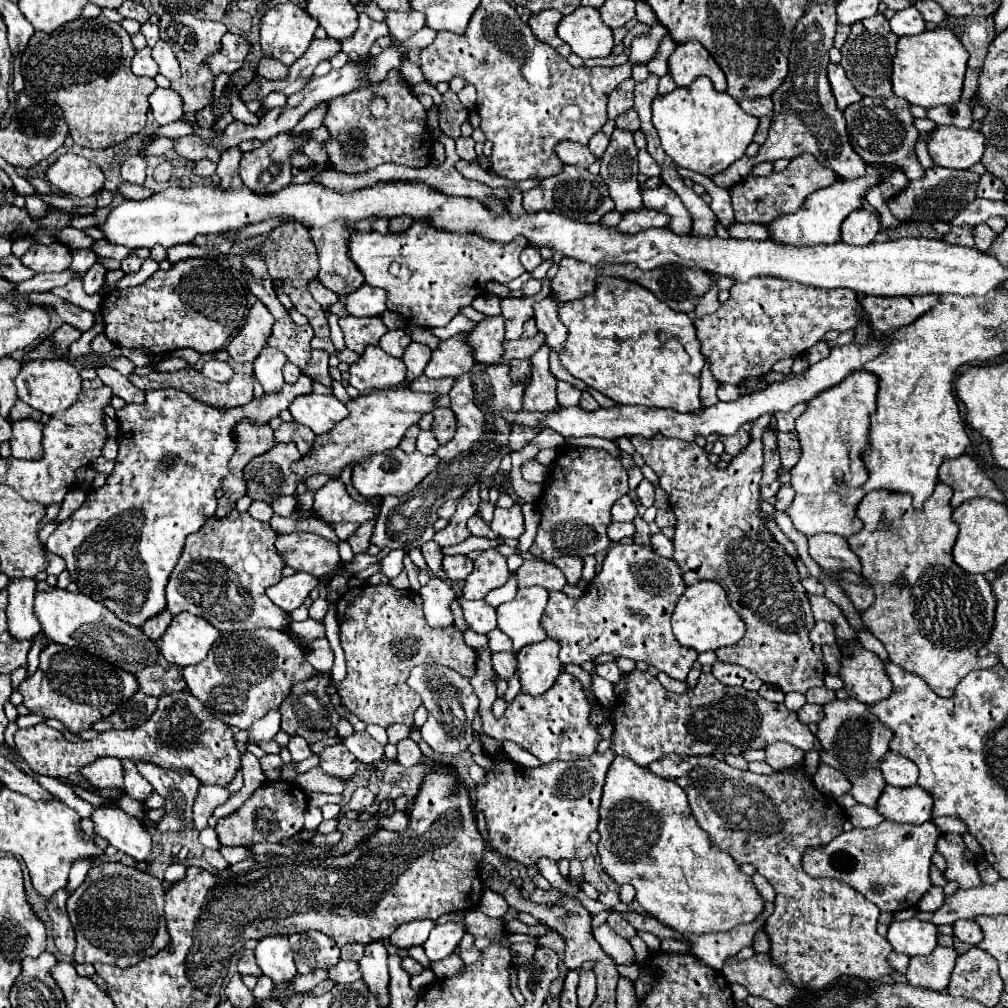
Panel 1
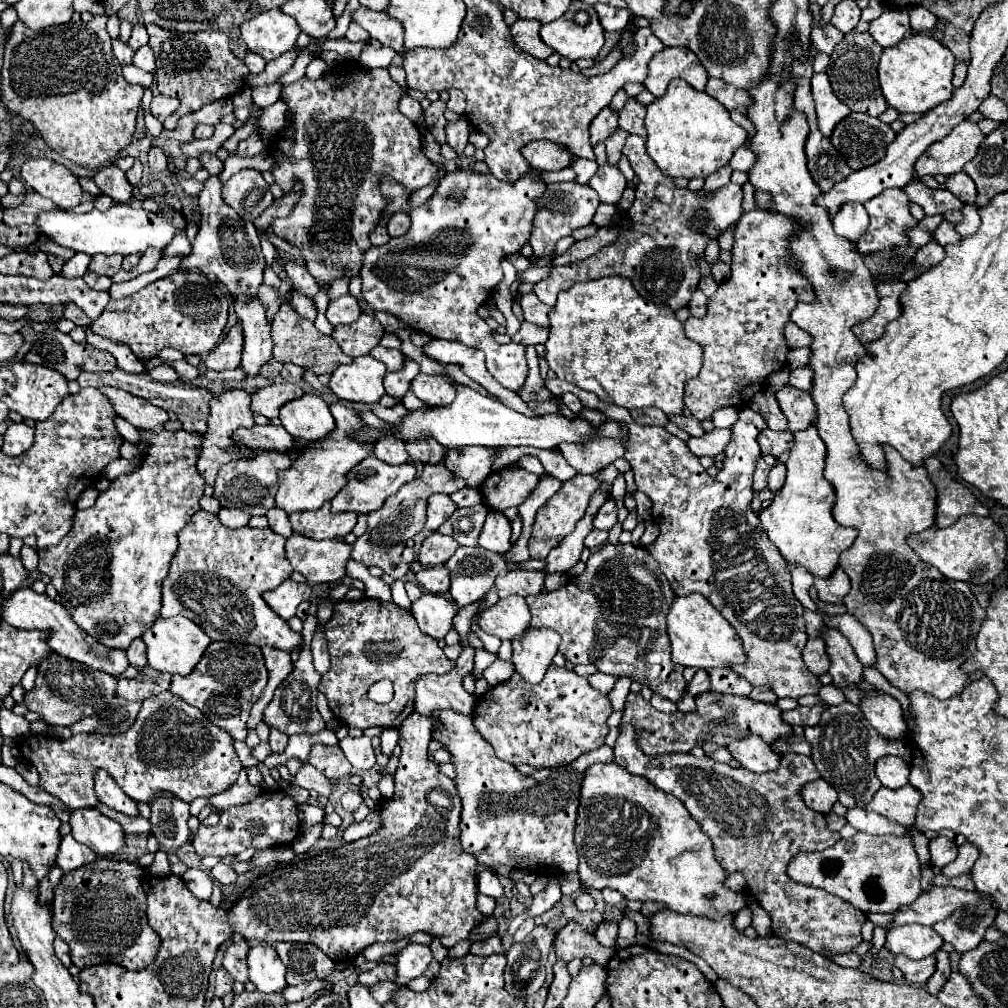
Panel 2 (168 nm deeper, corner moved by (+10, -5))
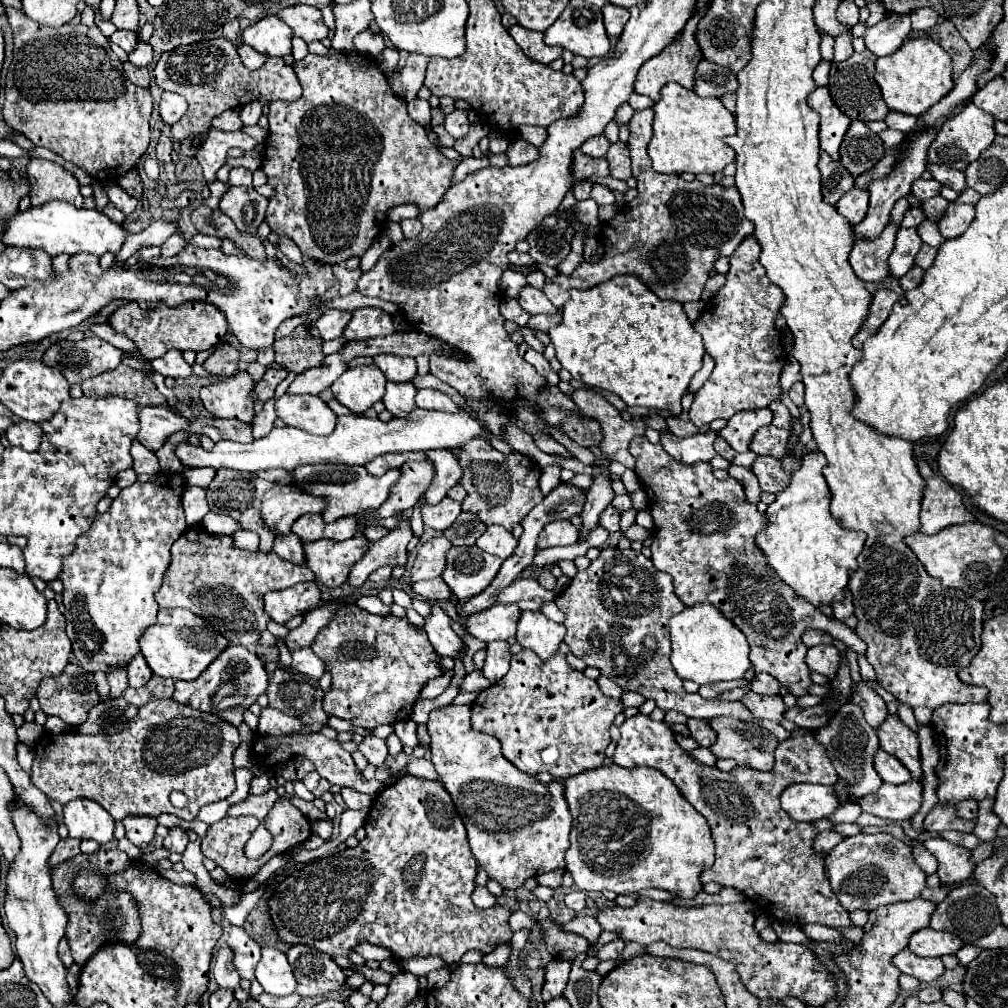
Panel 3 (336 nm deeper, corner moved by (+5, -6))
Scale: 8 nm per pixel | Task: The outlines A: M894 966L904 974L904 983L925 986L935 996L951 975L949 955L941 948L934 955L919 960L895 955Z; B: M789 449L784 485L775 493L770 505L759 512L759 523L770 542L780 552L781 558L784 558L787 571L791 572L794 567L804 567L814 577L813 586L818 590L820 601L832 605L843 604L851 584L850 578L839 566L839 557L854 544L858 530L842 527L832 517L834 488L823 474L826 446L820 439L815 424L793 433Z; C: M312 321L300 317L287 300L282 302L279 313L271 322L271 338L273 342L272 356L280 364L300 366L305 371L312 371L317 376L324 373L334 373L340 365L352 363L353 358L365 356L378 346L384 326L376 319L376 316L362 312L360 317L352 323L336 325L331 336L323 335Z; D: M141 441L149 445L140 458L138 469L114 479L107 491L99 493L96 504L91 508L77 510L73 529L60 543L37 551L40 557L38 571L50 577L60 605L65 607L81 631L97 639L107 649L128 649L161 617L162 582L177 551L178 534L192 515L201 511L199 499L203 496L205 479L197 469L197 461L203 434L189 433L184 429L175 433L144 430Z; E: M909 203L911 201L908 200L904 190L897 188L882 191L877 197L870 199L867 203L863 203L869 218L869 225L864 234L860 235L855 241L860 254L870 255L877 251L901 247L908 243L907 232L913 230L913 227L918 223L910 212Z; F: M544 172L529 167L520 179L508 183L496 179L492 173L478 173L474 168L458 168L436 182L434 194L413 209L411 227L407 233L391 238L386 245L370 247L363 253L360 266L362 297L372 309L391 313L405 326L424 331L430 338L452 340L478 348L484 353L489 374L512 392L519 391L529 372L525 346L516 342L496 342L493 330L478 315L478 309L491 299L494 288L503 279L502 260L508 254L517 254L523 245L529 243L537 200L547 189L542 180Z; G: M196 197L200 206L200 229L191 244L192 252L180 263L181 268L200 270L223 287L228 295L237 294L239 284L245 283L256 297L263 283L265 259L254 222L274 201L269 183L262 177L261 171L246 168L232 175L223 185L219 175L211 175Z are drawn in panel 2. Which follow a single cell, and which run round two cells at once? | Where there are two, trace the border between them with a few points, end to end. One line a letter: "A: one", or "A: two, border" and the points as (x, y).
A: two, border (934, 954), (936, 959), (935, 969), (925, 985)
B: two, border (839, 566), (825, 578), (814, 578)
C: two, border (331, 336), (335, 343), (352, 358)
D: one
E: one
F: one
G: two, border (223, 185), (221, 190), (224, 201), (245, 221), (253, 222)

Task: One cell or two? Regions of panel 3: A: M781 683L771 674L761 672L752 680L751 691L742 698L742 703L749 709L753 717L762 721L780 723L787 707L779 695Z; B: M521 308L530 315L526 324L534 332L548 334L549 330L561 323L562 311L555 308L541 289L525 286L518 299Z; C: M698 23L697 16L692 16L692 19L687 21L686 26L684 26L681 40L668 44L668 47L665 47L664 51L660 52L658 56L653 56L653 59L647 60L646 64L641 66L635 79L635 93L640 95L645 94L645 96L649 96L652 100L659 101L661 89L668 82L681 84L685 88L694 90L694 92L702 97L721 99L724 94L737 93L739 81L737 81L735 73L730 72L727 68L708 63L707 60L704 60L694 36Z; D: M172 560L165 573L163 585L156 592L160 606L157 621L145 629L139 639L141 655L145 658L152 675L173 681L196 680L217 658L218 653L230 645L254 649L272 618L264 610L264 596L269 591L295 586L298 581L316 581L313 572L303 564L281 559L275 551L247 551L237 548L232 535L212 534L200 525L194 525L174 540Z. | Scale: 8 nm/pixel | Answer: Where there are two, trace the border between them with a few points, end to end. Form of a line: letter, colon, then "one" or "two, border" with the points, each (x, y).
A: two, border (751, 691), (755, 691), (760, 695), (778, 695)
B: two, border (559, 312), (544, 313), (530, 315)
C: two, border (703, 60), (696, 66), (695, 83), (692, 89)
D: two, border (160, 608), (181, 607), (189, 609), (202, 618), (210, 627), (218, 631), (230, 644)

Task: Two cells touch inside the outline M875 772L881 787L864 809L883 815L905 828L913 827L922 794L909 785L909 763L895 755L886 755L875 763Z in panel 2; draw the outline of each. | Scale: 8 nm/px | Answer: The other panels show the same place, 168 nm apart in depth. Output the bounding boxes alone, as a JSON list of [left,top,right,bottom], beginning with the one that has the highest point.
[[875,755,911,789],[864,784,921,828]]

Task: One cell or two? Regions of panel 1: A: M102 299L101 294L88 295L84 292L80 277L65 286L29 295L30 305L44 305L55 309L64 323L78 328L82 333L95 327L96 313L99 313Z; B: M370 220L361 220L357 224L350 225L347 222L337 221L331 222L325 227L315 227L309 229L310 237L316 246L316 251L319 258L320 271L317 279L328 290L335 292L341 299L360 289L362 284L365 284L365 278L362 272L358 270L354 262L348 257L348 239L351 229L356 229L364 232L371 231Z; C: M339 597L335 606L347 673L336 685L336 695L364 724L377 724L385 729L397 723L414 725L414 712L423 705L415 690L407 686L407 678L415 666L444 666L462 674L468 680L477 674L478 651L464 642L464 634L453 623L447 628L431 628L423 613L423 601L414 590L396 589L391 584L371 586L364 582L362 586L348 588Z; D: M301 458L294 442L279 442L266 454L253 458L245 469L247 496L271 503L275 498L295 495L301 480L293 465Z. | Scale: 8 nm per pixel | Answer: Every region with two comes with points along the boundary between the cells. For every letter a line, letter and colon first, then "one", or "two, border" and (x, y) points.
A: two, border (49, 290), (52, 294), (65, 301), (70, 301), (95, 313)
B: one
C: one
D: one

